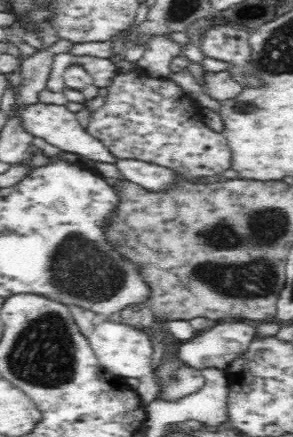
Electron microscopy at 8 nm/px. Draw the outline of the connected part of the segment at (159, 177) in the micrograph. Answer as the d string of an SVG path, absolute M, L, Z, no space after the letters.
M114 159L114 168L124 180L148 189L163 189L176 176L172 169L134 159Z

